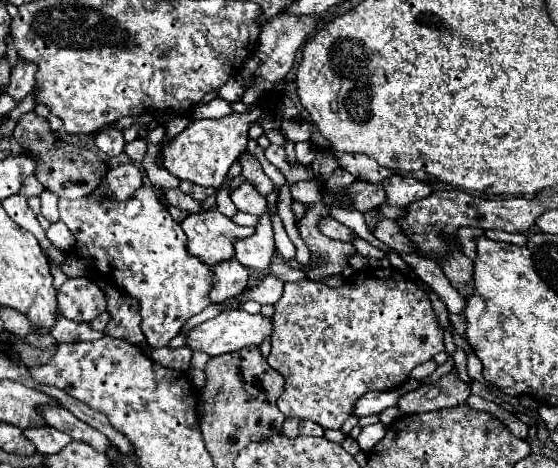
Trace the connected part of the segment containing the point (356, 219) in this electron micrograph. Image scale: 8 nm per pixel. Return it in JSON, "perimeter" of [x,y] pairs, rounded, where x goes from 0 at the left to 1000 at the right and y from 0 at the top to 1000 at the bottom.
{"perimeter":[[[593,442],[590,444],[590,457],[615,481],[620,481],[633,491],[638,500],[643,500],[643,504],[658,513],[665,524],[686,534],[688,538],[708,538],[708,534],[701,534],[701,530],[670,506],[658,487],[652,459],[647,453],[638,449],[625,453],[608,442]]]}

